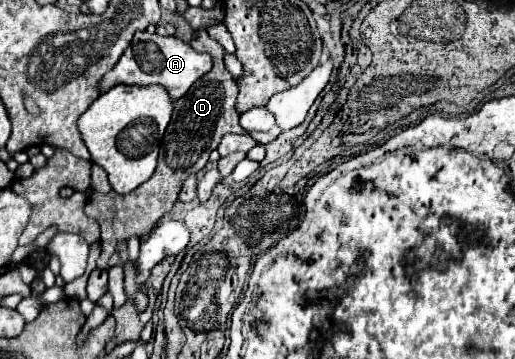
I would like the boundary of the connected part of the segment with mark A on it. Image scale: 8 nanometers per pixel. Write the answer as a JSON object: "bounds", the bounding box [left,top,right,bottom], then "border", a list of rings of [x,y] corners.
{"bounds":[98,32,212,100],"border":[[[136,32],[130,46],[124,50],[122,58],[114,64],[112,70],[108,70],[102,80],[98,82],[100,92],[108,92],[110,88],[118,84],[130,84],[130,86],[164,86],[166,92],[170,94],[172,100],[182,98],[190,86],[204,76],[212,68],[212,58],[210,54],[200,54],[192,50],[190,44],[178,40],[176,36],[158,36],[158,34],[148,34],[148,32]]]}

